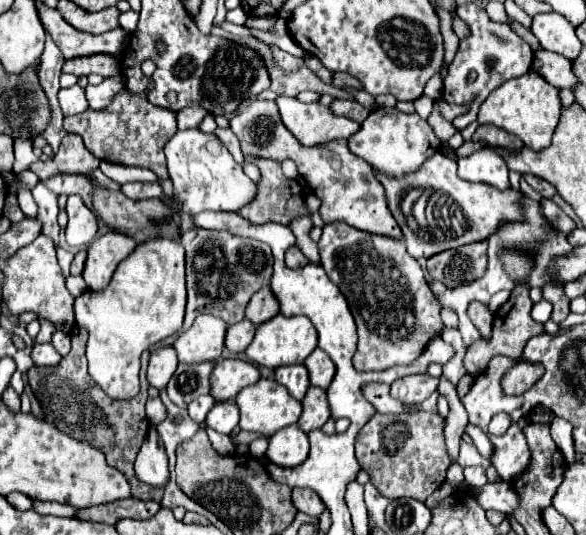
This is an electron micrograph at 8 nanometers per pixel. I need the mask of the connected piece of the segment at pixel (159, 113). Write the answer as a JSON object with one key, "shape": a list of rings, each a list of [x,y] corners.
{"shape":[[[123,90],[113,98],[111,106],[105,112],[95,112],[89,108],[83,114],[65,118],[63,126],[67,132],[79,134],[89,152],[99,160],[149,168],[159,176],[159,180],[169,178],[163,146],[177,132],[177,120],[169,108],[157,108],[155,104],[149,104],[145,96],[133,96],[127,90]]]}

